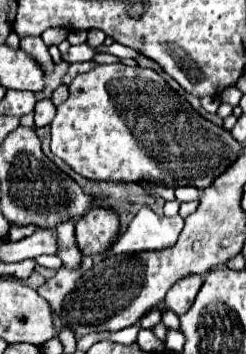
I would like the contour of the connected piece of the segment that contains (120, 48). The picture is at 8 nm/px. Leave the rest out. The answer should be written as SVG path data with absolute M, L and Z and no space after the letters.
M117 42L113 46L109 46L109 52L113 56L117 56L117 58L135 58L135 56L141 56L139 52L135 52L135 50L131 50L131 48L123 46L123 44L117 44Z

